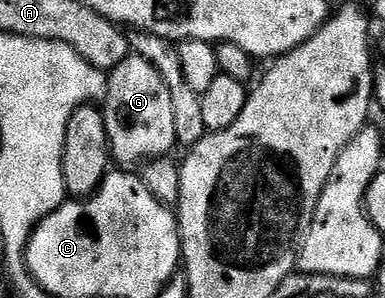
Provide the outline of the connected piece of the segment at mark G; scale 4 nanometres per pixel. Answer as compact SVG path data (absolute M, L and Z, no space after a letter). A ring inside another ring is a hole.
M129 53L118 68L108 74L108 90L102 99L108 133L108 148L113 163L136 168L157 158L166 158L177 149L174 136L174 107L170 92L150 60ZM137 165L137 166L136 166Z

